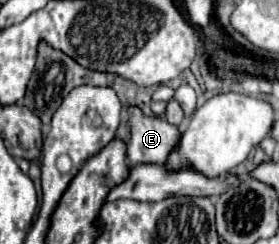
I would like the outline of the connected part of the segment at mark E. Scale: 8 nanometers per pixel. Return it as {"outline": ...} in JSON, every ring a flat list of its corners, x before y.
{"outline":[[127,109,131,141,127,145,127,157,131,165,153,163,165,165,169,153,179,145,181,131,175,125,169,125,165,119,145,117,137,109]]}

